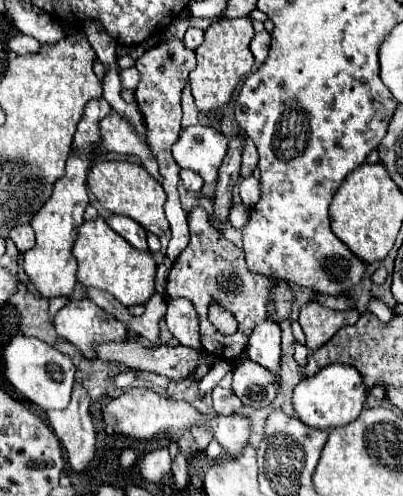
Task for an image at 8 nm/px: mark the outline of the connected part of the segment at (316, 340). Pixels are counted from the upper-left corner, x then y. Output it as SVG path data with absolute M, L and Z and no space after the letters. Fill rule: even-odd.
M310 302L304 304L300 308L300 326L306 334L306 344L310 350L318 350L320 346L324 346L340 328L348 326L348 324L356 324L358 320L358 312L356 310L330 310L318 302Z

